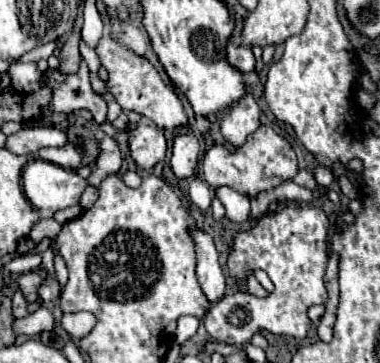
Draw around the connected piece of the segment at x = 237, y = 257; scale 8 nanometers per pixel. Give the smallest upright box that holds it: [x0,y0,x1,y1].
[202,205,328,345]

